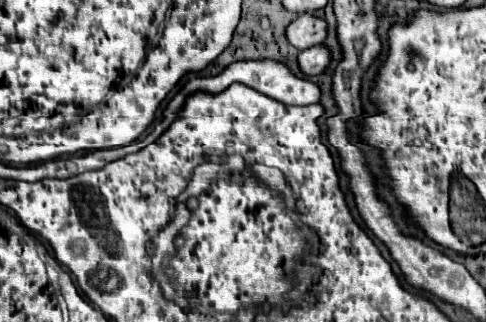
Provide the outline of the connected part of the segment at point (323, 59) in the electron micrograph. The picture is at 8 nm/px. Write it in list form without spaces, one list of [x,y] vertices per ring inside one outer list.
[[[320,45],[306,49],[304,53],[298,53],[298,67],[308,77],[320,75],[328,63],[330,63],[330,53],[328,53],[328,49],[324,49]]]

